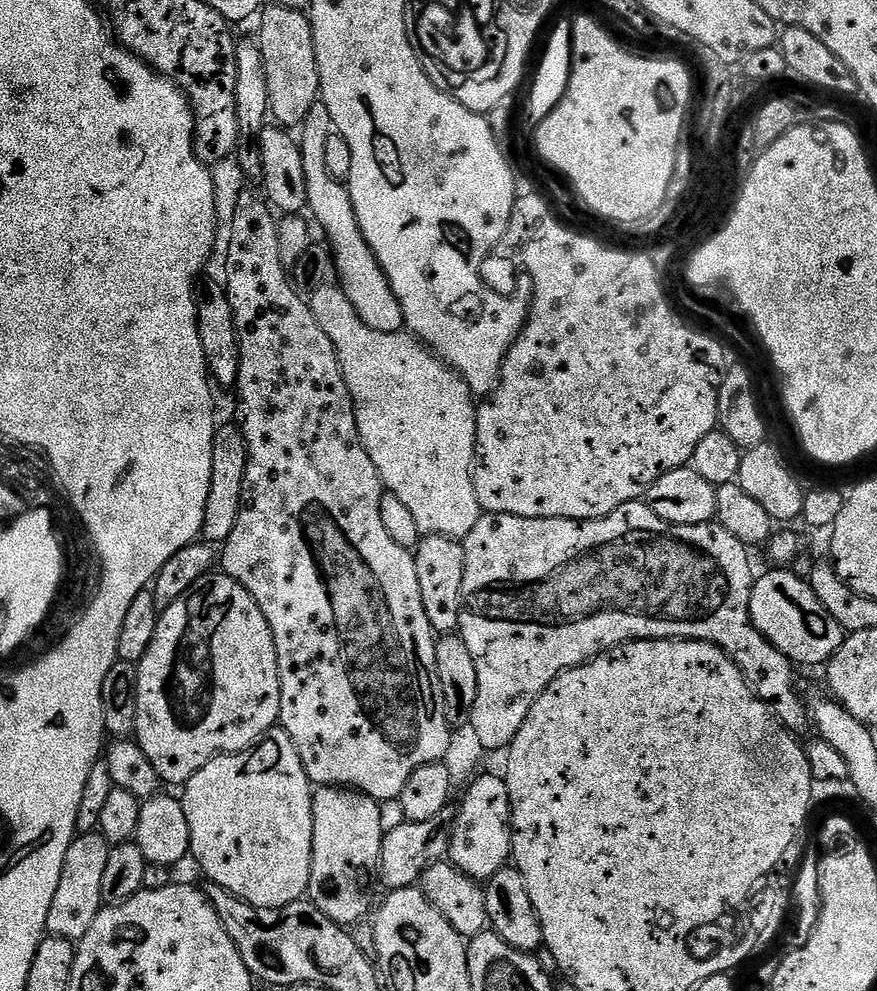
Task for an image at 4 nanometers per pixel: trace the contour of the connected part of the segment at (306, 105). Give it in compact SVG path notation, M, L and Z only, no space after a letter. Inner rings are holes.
M275 2L269 3L267 8L268 5L258 16L258 43L265 66L266 90L269 91L268 111L279 127L296 130L303 125L306 114L310 114L310 106L320 100L320 79L314 54L312 21L303 11L283 8Z

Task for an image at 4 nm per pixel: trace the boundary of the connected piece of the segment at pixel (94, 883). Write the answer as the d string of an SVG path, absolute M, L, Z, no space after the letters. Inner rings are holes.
M99 830L79 833L66 850L66 862L62 862L62 878L58 878L58 890L54 902L50 902L50 915L46 917L48 932L67 940L78 942L94 926L100 909L105 903L102 894L102 878L105 877L106 862L109 861L113 845Z

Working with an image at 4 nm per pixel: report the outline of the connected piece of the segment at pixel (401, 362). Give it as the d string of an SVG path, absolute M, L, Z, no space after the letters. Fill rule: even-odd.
M325 286L314 290L310 293L310 303L318 326L322 326L326 338L334 342L344 381L354 401L360 441L378 470L381 484L410 510L417 530L424 536L448 536L463 541L482 514L472 477L476 463L478 404L468 384L453 368L439 360L427 344L407 330L390 334L367 330L348 332L350 309L340 287Z

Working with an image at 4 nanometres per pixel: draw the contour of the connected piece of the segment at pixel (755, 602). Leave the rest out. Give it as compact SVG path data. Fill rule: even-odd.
M792 570L772 571L776 572L768 572L765 576L757 575L752 585L752 593L750 594L750 618L754 622L754 626L782 654L786 654L786 658L790 658L793 665L827 665L832 655L844 644L846 635L844 628L838 626L838 622L834 622L834 618L830 618L830 610L826 610L826 606L822 606L822 602L818 602L811 583L805 577L803 580L802 577L795 576Z

